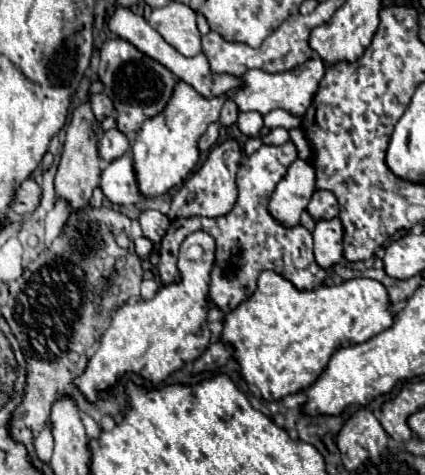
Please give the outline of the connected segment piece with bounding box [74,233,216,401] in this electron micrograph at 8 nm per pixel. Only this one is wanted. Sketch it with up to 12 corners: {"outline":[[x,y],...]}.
{"outline":[[216,243],[180,281],[116,309],[74,383],[94,401],[128,371],[162,383],[210,343]]}

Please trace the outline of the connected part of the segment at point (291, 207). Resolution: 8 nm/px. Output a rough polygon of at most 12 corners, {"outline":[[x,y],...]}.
{"outline":[[296,159],[270,199],[286,227],[314,193],[314,167]]}

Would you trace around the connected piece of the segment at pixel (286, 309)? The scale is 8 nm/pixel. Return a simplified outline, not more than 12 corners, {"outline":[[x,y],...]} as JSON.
{"outline":[[262,271],[222,341],[266,401],[392,323],[358,277],[298,291]]}

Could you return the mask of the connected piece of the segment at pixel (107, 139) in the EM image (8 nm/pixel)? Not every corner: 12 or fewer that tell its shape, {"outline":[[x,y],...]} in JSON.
{"outline":[[110,129],[98,143],[104,161],[122,157],[130,147],[128,135]]}

